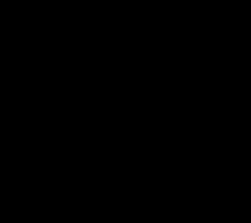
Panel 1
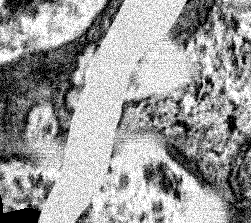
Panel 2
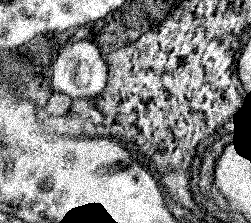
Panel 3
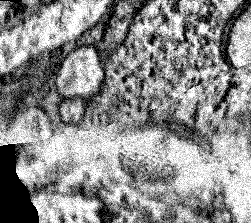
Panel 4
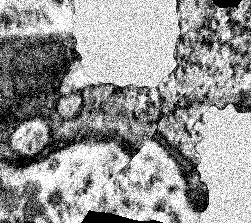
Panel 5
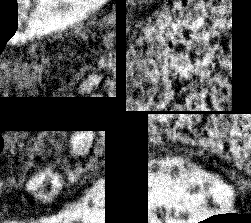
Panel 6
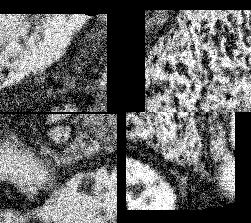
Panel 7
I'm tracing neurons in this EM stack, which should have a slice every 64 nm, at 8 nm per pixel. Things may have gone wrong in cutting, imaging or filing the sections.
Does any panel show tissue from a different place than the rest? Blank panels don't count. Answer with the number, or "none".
none

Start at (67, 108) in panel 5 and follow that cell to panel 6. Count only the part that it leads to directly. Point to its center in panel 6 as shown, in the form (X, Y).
(80, 144)

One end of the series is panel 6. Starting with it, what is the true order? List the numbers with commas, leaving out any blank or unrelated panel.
6, 7, 5, 2, 3, 4

